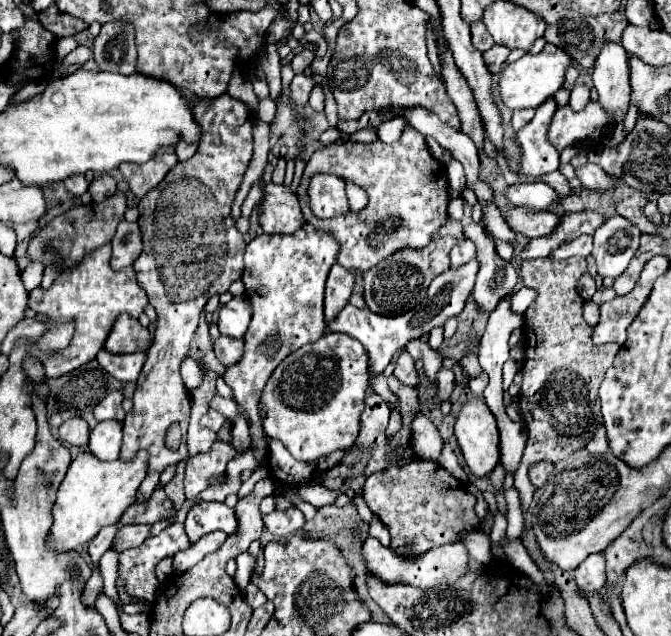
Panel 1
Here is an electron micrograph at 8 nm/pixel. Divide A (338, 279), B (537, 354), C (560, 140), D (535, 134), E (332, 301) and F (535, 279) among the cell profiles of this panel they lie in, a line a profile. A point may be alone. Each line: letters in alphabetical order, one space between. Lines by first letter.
A E
B F
C
D

